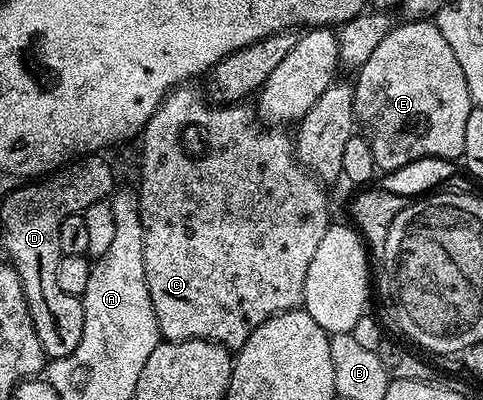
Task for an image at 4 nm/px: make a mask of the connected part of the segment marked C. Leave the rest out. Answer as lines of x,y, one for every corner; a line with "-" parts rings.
192,86
173,88
167,98
160,103
160,108
154,110
150,122
146,122
142,133
144,149
140,152
138,195
140,217
144,227
146,286
150,290
154,318
158,318
160,335
164,340
213,340
215,344
222,344
229,350
238,350
246,342
246,338
250,338
253,330
262,326
262,322
278,315
279,312
291,312
293,308
301,307
310,258
314,258
330,223
328,196
324,193
325,185
311,172
305,170
297,160
293,141
289,137
287,140
284,136
275,136
272,133
275,131
261,127
251,107
209,106
202,96
201,100

